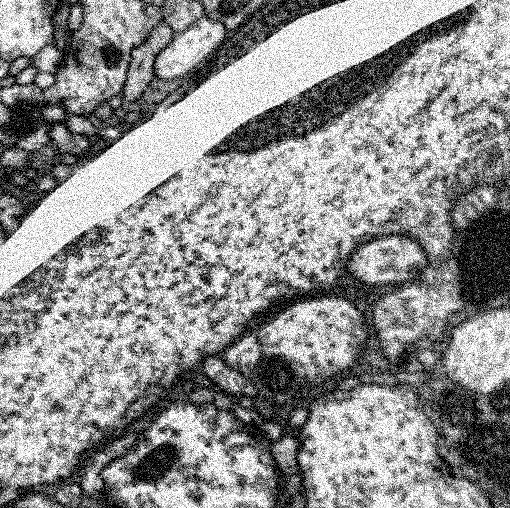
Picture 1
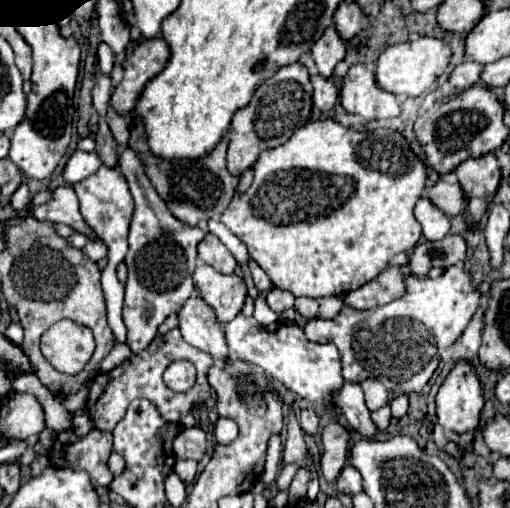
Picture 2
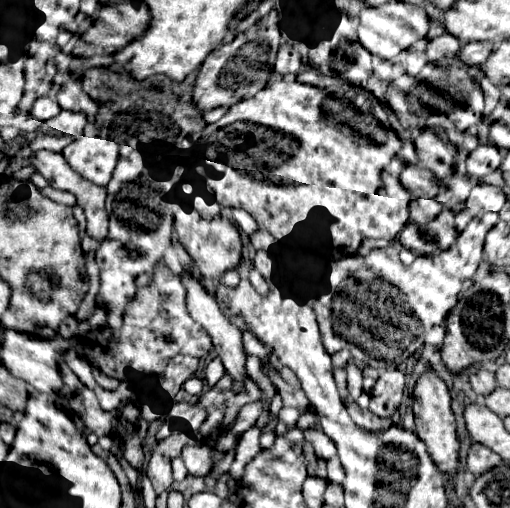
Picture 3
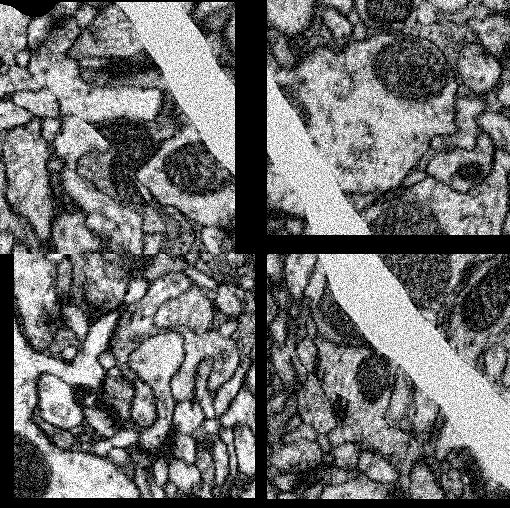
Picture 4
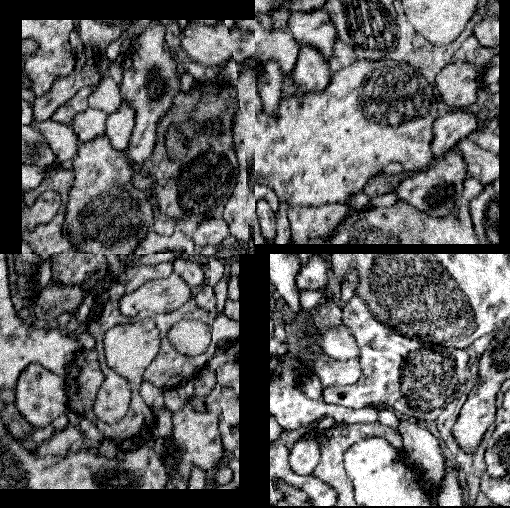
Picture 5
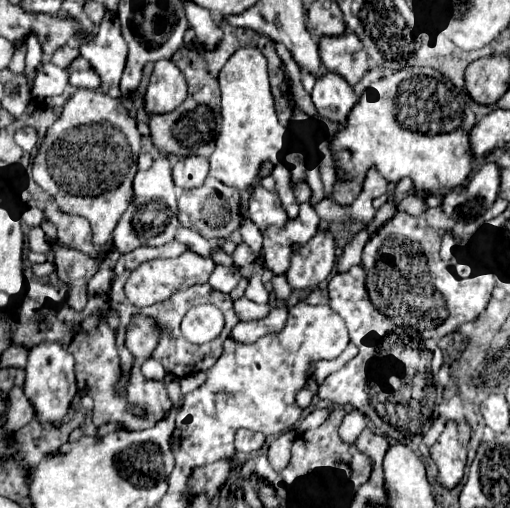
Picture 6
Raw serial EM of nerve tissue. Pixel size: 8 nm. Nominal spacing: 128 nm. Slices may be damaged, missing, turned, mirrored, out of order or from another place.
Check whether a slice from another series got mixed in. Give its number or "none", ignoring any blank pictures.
1

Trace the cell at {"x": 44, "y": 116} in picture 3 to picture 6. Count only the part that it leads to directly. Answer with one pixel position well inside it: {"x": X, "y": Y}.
{"x": 107, "y": 54}

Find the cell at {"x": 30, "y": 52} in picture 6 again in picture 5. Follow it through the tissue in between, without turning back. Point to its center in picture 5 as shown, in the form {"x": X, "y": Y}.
{"x": 52, "y": 29}

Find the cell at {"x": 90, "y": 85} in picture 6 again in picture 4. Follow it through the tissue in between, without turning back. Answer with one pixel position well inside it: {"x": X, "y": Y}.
{"x": 8, "y": 116}

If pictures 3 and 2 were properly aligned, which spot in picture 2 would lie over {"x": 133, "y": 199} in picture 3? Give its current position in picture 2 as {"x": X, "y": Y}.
{"x": 154, "y": 258}

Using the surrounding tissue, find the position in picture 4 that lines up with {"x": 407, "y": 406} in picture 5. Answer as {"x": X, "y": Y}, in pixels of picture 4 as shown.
{"x": 381, "y": 447}

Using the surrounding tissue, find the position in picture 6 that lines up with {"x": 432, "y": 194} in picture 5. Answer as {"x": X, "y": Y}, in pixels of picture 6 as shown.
{"x": 454, "y": 212}

